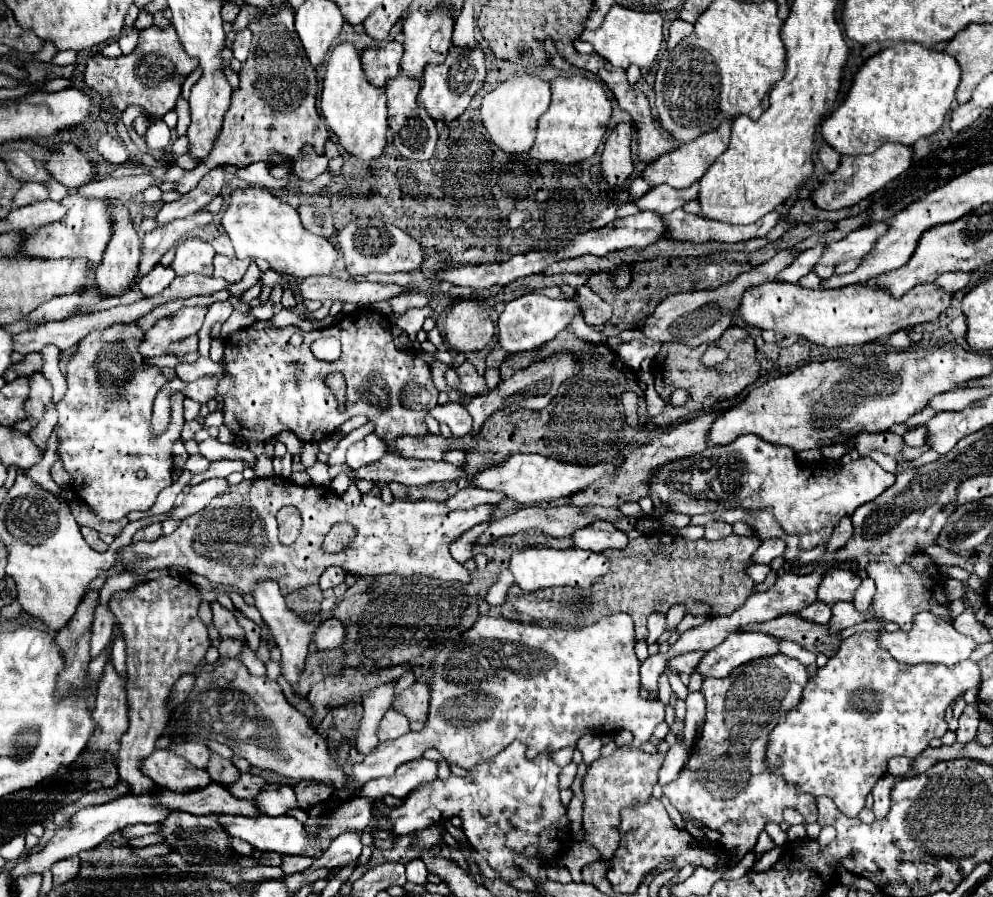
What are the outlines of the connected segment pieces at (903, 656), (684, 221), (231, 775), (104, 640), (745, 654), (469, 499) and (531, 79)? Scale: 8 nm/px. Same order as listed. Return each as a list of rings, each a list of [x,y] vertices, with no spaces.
[[[918,613],[918,617],[914,617],[914,625],[910,631],[894,631],[894,633],[880,633],[878,635],[878,643],[882,645],[882,649],[886,649],[896,661],[908,663],[908,665],[918,665],[918,663],[942,663],[946,667],[952,667],[964,659],[970,657],[970,653],[974,651],[976,643],[958,633],[950,623],[946,623],[942,617],[934,617],[932,613]]]
[[[676,209],[662,217],[662,223],[666,225],[666,233],[662,237],[672,241],[692,241],[692,243],[706,243],[706,241],[738,243],[754,237],[764,237],[778,223],[778,219],[780,215],[772,211],[752,225],[738,227],[720,221],[710,221],[700,215],[690,215],[684,209]]]
[[[210,753],[210,761],[208,761],[208,767],[206,767],[206,773],[210,773],[212,781],[220,783],[220,785],[230,785],[238,779],[240,771],[224,757],[220,757],[218,753]]]
[[[100,605],[96,609],[96,619],[92,625],[92,643],[90,643],[90,657],[96,659],[102,649],[110,643],[112,639],[112,625],[114,625],[114,615],[108,607]]]
[[[732,633],[718,647],[706,651],[696,665],[702,679],[728,677],[738,665],[778,653],[778,639],[766,633]]]
[[[464,489],[458,491],[454,497],[446,501],[448,509],[472,509],[472,505],[482,505],[482,503],[500,503],[504,499],[504,493],[496,491],[486,491],[486,489]]]
[[[534,75],[512,77],[506,83],[498,85],[490,91],[480,105],[480,121],[486,127],[490,141],[500,147],[504,153],[528,153],[534,145],[536,123],[542,113],[546,113],[550,105],[550,83],[542,81]]]

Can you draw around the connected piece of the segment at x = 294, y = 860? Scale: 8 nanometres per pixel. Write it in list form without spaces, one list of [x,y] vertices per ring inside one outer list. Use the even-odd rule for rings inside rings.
[[[282,857],[282,869],[284,873],[302,873],[312,865],[310,857]]]

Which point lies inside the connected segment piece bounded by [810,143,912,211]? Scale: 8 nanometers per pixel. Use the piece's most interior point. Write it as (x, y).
(857, 177)

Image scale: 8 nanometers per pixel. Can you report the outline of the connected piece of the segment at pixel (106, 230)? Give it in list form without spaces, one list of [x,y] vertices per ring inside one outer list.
[[[70,193],[60,201],[60,205],[68,209],[66,217],[54,225],[40,227],[34,233],[26,233],[26,241],[22,241],[22,255],[38,259],[86,259],[92,269],[100,263],[112,233],[108,203],[104,199],[86,199]]]

